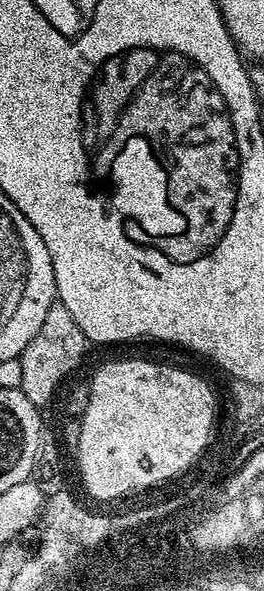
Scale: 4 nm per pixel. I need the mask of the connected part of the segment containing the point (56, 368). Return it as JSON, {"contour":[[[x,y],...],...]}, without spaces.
{"contour":[[[60,300],[54,302],[52,308],[47,312],[47,320],[39,327],[39,332],[27,344],[27,348],[21,353],[20,359],[23,364],[23,380],[21,390],[38,408],[45,408],[45,405],[57,394],[61,381],[80,364],[85,358],[85,346],[87,339],[83,328],[75,324],[75,316],[67,312],[67,308]]]}

